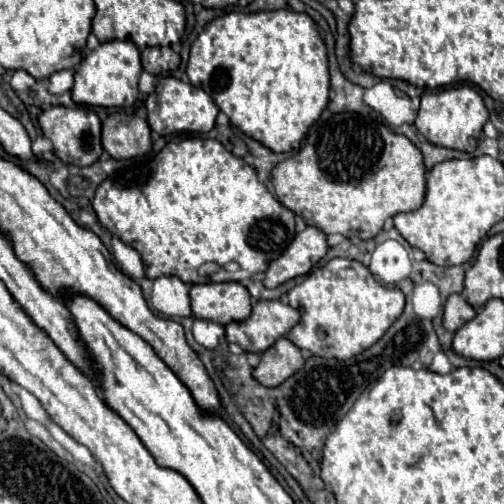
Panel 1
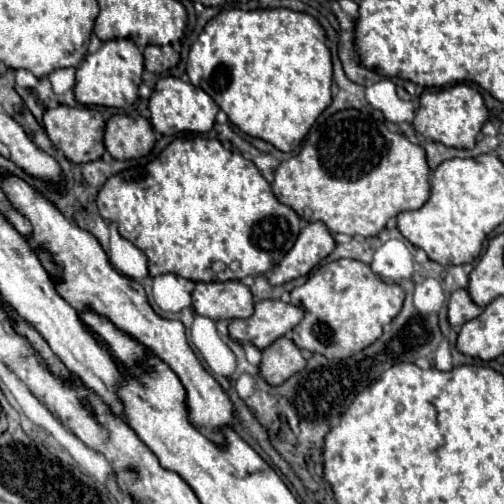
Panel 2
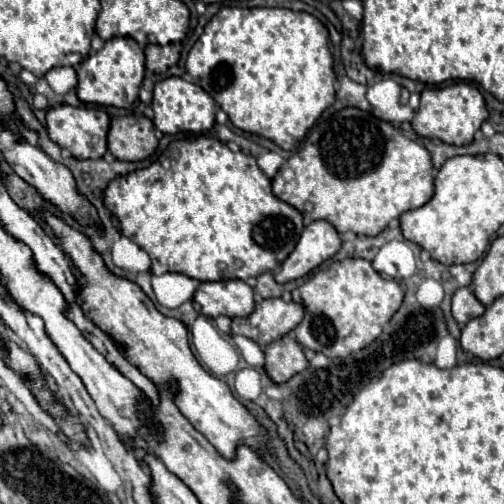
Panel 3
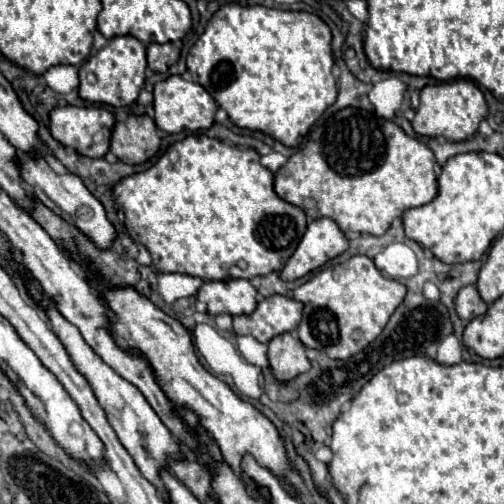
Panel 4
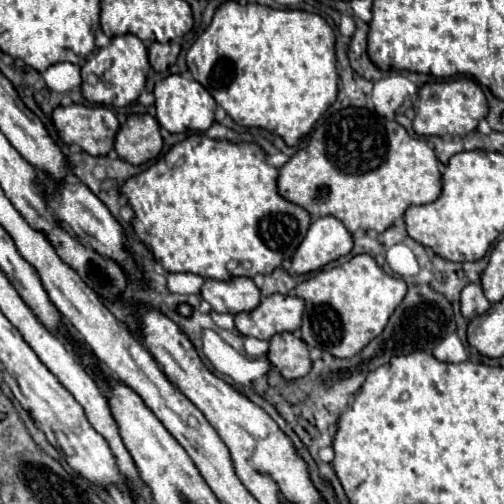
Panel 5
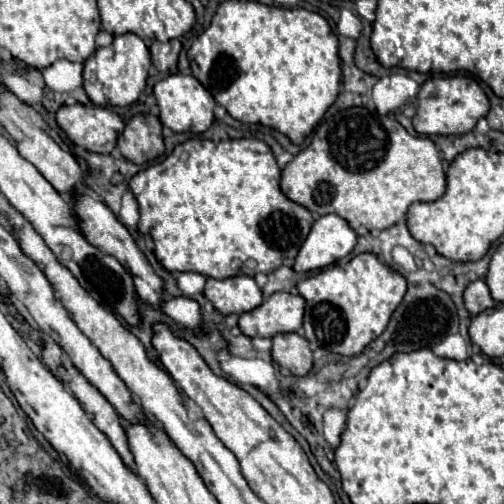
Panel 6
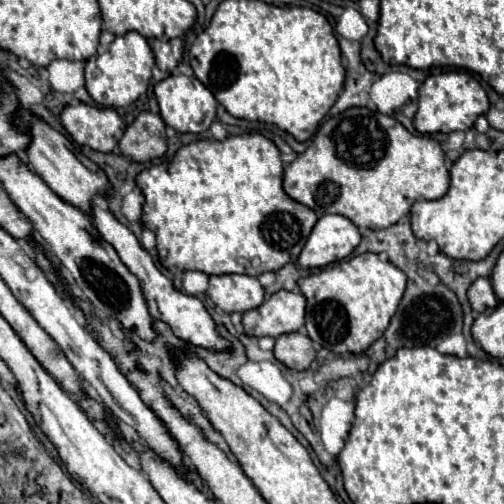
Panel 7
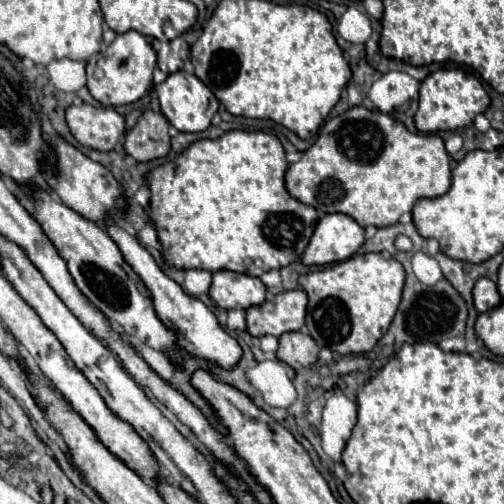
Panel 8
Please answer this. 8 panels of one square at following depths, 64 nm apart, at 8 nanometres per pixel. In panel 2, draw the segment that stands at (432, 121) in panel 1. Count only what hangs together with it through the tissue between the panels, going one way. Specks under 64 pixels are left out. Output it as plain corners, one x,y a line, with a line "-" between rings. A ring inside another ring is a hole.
456,84
446,90
430,90
420,96
420,108
412,122
414,130
424,138
436,140
452,148
474,148
476,136
488,120
488,110
480,92
468,84

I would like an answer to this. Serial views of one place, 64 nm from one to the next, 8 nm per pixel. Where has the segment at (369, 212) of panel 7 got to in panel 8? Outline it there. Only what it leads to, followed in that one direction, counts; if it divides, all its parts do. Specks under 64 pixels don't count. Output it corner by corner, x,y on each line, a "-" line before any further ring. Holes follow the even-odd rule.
354,106
344,114
330,118
322,128
318,140
302,152
302,158
286,170
286,190
318,210
320,216
342,212
354,218
362,228
392,226
404,212
410,212
420,198
438,198
450,188
450,156
444,142
436,134
412,134
396,118
364,106

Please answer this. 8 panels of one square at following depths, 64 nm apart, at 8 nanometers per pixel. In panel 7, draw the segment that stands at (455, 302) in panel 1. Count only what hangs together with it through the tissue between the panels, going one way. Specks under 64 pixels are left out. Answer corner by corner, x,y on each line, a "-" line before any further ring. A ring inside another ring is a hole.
478,278
472,282
472,286
468,288
468,302
474,312
484,312
498,306
496,294
492,292
492,284
488,278

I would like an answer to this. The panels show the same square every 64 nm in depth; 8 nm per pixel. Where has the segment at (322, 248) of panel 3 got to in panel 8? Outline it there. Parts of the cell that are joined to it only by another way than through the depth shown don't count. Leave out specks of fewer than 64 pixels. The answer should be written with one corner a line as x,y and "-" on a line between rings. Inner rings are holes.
326,214
302,254
302,264
320,266
350,258
364,242
364,228
344,214

